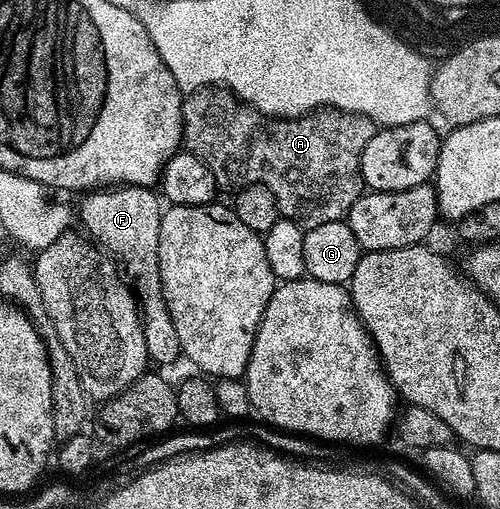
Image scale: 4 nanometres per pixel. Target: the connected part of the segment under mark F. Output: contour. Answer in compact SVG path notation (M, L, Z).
M138 184L105 186L100 190L90 191L86 195L89 197L81 204L84 235L94 245L102 249L105 247L125 267L126 277L137 276L135 295L141 310L143 334L147 338L147 354L154 365L173 364L183 356L175 322L171 322L165 296L161 293L161 271L157 265L157 251L163 204L159 196L157 201L156 195L158 196L158 193L153 188L141 188Z

